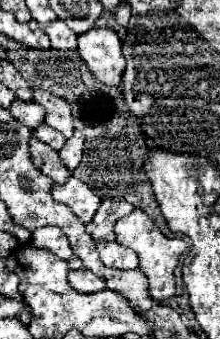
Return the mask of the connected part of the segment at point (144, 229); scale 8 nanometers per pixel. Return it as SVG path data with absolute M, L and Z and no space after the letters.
M134 208L126 218L120 218L114 226L116 242L134 250L140 258L140 270L146 274L150 284L150 296L154 300L166 300L174 294L174 268L178 266L180 254L186 250L184 240L180 238L168 238L164 236L158 226L144 214L144 210Z

